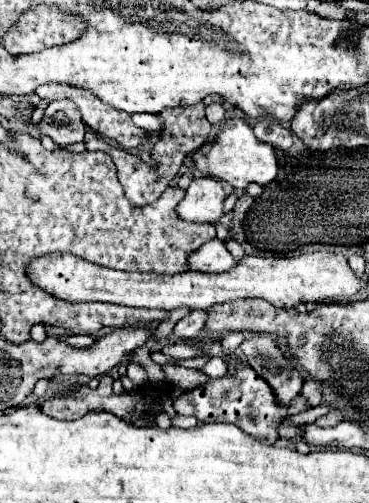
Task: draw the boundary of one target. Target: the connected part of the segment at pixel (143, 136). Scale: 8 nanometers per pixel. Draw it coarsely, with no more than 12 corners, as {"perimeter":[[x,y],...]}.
{"perimeter":[[50,83],[36,95],[70,99],[84,123],[124,149],[148,141],[128,113],[80,87]]}

